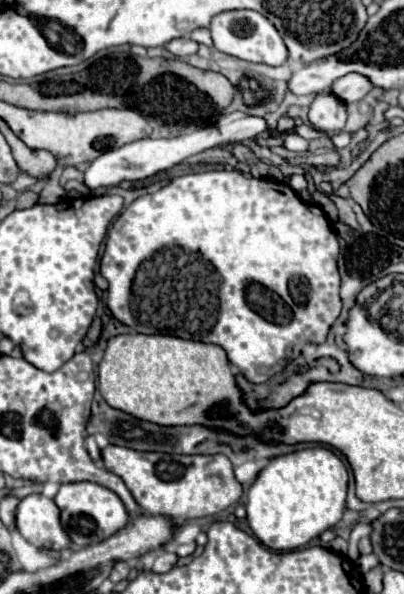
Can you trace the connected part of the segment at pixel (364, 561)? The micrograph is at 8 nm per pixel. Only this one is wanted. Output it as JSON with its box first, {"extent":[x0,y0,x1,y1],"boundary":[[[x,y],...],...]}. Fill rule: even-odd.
{"extent":[357,553,379,573],"boundary":[[[369,553],[369,555],[361,555],[359,561],[357,561],[357,567],[359,567],[361,573],[367,573],[367,571],[375,569],[377,565],[379,565],[379,559],[377,559],[373,553]]]}

